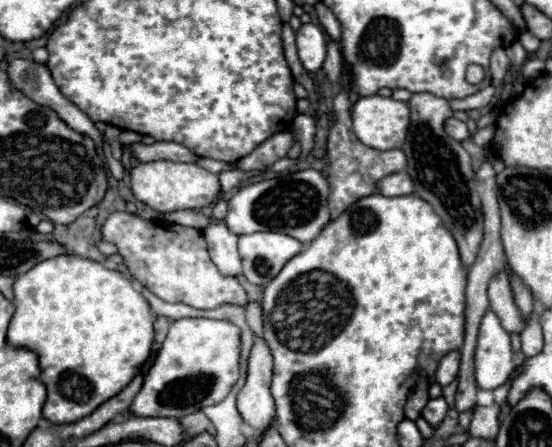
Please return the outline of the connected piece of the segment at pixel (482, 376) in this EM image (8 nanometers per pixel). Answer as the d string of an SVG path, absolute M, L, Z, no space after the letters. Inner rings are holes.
M488 311L480 323L474 367L480 389L500 387L514 371L510 335L504 331L494 311Z

